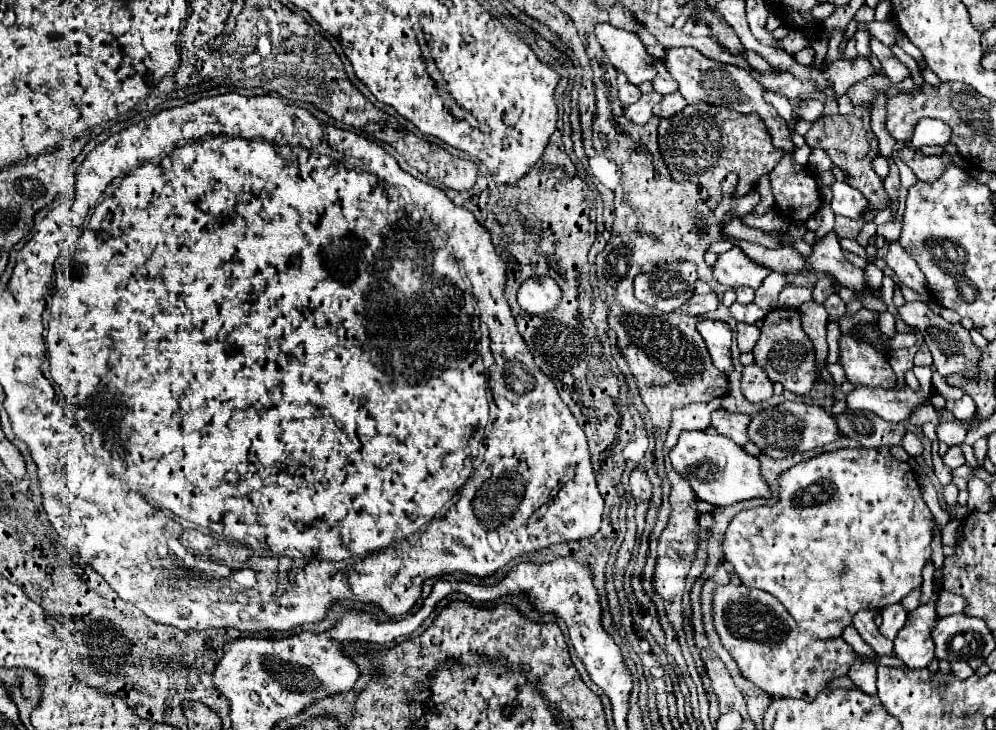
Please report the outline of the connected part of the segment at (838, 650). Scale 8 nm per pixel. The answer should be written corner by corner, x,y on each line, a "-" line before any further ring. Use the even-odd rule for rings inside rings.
717,586
713,592
713,620
723,646
735,658
741,672
773,698
815,700
833,678
845,676
855,650
843,638
813,640
799,632
783,604
765,590
745,586

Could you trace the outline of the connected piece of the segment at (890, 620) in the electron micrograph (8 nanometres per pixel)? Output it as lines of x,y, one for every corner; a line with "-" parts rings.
901,602
887,606
885,610
881,610
883,624
879,626
879,632
883,632
889,640
893,640
893,638
897,636
897,632
901,630
901,626
905,624
907,614
909,614
909,612
903,608
903,604
901,604

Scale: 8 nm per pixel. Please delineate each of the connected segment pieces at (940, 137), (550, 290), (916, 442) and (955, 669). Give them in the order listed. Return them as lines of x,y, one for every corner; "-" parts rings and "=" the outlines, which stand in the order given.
923,118
921,122
915,124
913,128
913,136
911,136
911,146
919,148
923,144
939,144
939,146
947,146
951,138
951,126
947,126
941,120
933,120
933,118
=
529,278
519,290
519,306
533,316
553,312
561,298
563,292
553,278
=
907,432
907,436
905,436
905,442
903,442
903,448
905,448
905,452
909,454
909,456
913,456
913,458
917,458
917,456
921,456
923,454
923,444
921,444
921,440
913,434
913,432
=
951,662
951,672
953,672
957,678
965,680
965,678
969,678
969,676
973,674
973,668
971,668
967,662

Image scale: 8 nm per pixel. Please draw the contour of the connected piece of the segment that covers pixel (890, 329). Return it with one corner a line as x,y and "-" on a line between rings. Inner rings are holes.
888,311
880,313
877,326
879,326
881,332
883,332
889,339
891,339
897,332
895,325
895,318

